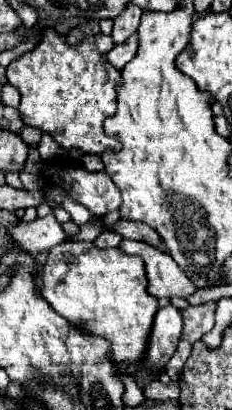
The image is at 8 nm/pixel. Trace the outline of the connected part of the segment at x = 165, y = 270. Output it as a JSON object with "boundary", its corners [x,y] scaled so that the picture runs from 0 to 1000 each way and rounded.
{"boundary":[[[530,588],[522,607],[547,622],[599,622],[625,637],[634,680],[642,680],[642,720],[694,724],[815,724],[841,710],[841,695],[806,680],[806,671],[772,656],[772,646],[685,602],[659,602],[616,588]]]}

